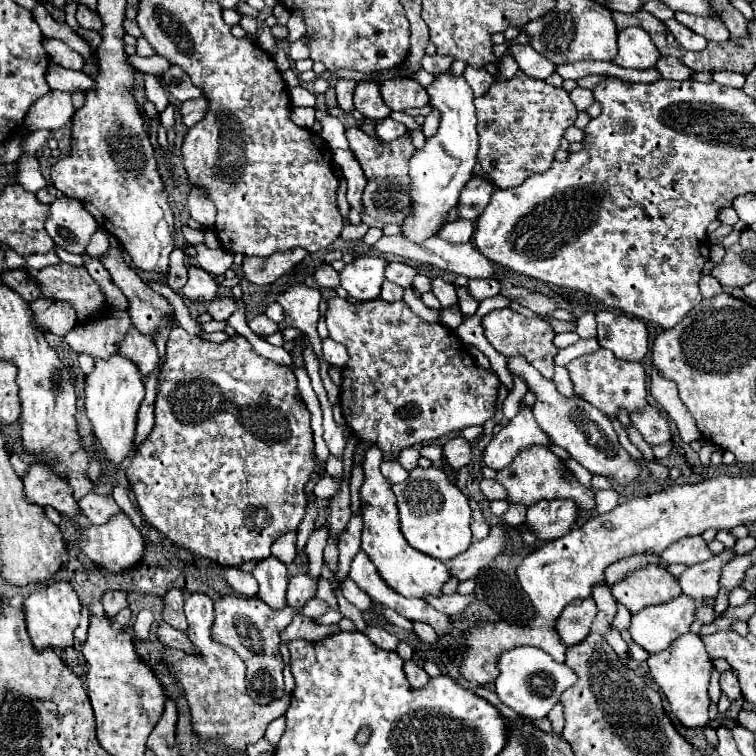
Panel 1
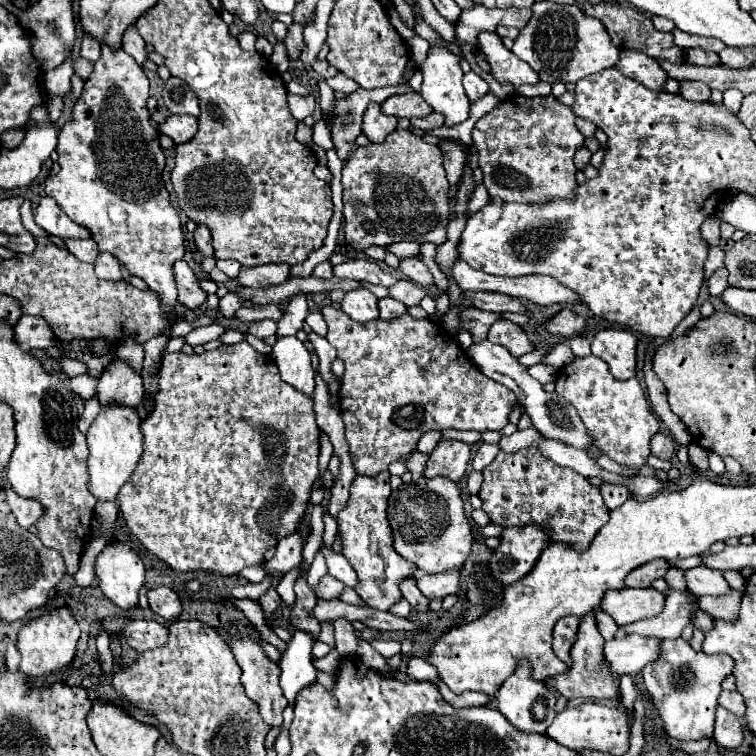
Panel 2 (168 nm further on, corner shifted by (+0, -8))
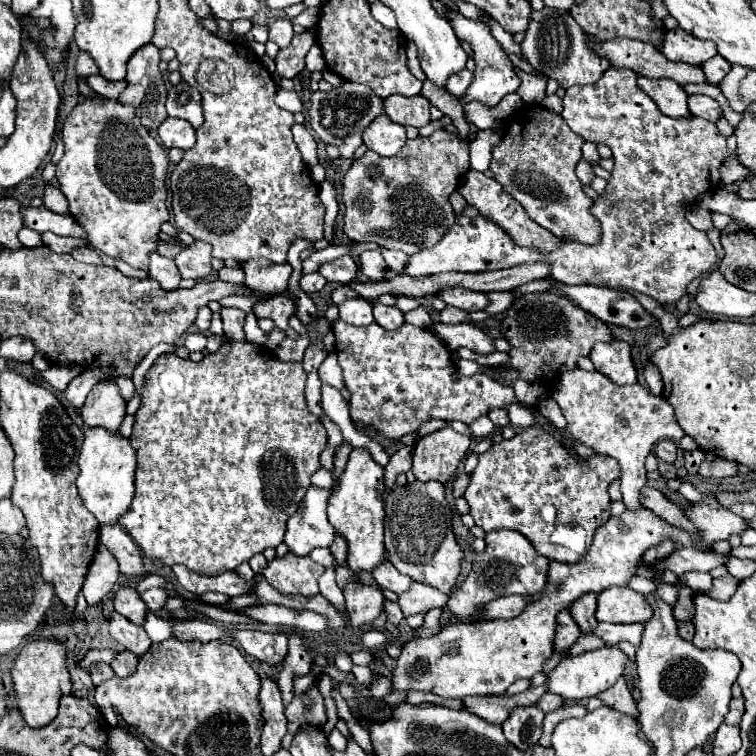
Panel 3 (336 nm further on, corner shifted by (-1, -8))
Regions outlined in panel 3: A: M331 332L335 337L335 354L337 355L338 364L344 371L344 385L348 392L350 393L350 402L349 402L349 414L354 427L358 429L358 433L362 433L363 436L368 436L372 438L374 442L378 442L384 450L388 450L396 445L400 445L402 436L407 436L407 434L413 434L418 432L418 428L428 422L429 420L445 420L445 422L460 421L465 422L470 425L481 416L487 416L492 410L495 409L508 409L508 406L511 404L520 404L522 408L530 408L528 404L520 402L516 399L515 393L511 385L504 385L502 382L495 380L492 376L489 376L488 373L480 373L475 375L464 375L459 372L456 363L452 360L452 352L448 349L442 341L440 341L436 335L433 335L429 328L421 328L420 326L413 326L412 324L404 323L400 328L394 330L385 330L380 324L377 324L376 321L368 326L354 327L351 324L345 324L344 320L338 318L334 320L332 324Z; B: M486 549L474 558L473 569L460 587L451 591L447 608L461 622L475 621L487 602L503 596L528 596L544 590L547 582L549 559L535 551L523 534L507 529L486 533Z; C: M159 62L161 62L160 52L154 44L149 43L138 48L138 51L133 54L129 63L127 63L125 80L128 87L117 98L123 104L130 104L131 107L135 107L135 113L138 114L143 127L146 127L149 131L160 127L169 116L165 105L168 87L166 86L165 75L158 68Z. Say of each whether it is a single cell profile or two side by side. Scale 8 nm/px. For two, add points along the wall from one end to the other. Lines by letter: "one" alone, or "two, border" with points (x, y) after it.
A: one
B: one
C: one

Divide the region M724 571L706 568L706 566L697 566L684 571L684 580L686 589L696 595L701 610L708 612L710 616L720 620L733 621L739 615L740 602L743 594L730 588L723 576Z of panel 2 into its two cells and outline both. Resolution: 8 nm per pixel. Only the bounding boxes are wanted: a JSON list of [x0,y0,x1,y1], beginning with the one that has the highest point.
[[684,566,732,597],[697,589,742,621]]

